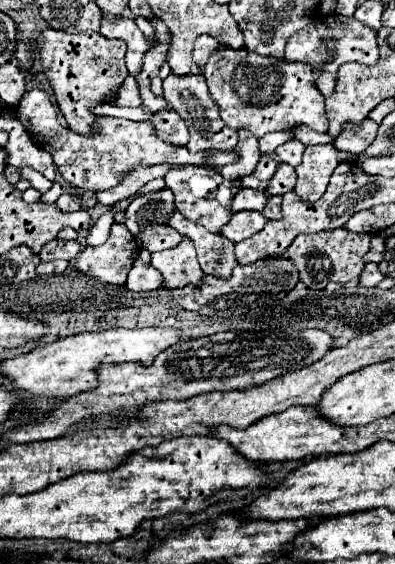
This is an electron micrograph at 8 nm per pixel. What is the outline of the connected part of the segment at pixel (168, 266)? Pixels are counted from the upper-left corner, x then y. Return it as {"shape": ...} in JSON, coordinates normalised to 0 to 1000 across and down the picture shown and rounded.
{"shape":[[[461,422],[456,436],[441,436],[435,443],[390,447],[385,472],[410,482],[415,511],[430,511],[430,514],[461,511],[476,504],[506,507],[506,500],[516,496],[516,482],[506,479],[481,422]]]}

